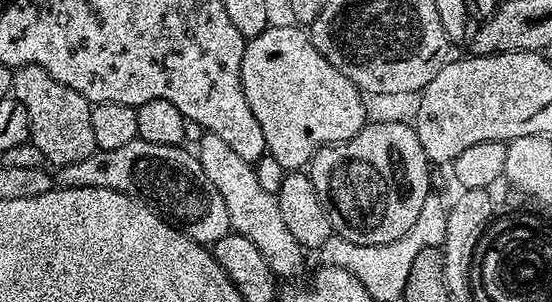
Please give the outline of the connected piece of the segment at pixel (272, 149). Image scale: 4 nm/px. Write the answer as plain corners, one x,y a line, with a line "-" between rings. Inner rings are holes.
268,25
257,37
247,40
247,48
241,57
241,89
245,89
245,101
265,133
267,154
271,155
287,172
306,168
315,152
329,143
340,143
353,137
368,122
363,108
364,92
349,81
311,43
311,36
302,26
275,27

